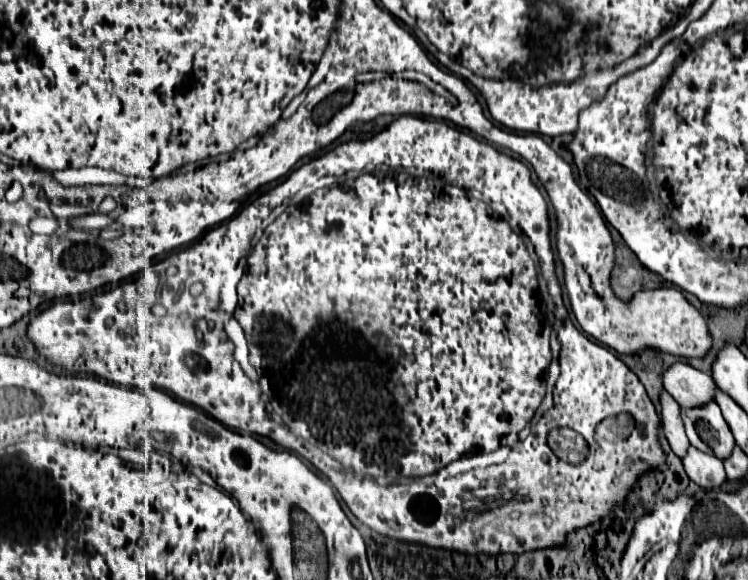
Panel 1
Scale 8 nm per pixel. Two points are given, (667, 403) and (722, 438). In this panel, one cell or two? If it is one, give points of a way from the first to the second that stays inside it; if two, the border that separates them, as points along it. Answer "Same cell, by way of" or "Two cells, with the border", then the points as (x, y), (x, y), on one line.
Two cells, with the border (681, 407), (680, 417), (682, 418), (684, 429), (686, 435), (688, 436), (690, 445)

